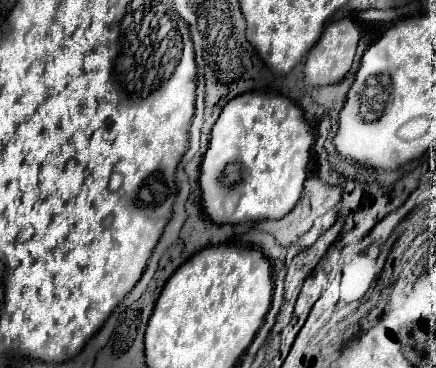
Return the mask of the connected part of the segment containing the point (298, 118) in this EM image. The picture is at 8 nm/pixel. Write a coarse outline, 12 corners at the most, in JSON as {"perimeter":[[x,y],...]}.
{"perimeter":[[242,93],[200,163],[214,223],[280,219],[314,143],[288,97]]}

